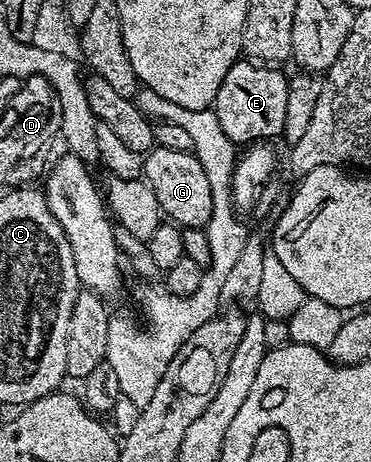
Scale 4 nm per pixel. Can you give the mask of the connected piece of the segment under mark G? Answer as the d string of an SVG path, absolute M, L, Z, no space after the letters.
M155 145L144 158L144 178L156 192L163 215L169 221L185 228L201 226L205 228L212 216L212 184L208 182L208 172L192 152L176 152L172 148Z

